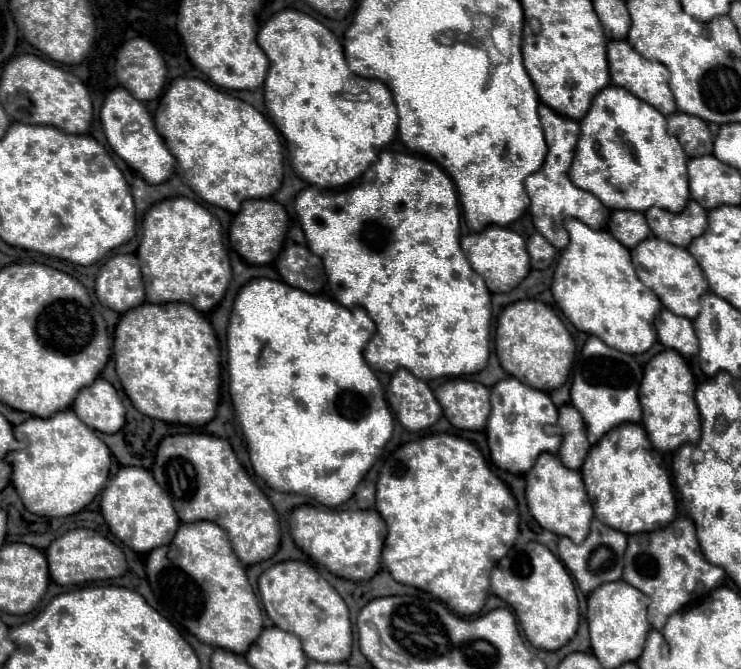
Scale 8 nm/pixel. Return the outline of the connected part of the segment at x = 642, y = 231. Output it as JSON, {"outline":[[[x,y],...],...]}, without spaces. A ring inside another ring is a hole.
{"outline":[[[628,210],[612,212],[608,232],[614,234],[614,238],[618,238],[618,242],[622,242],[626,248],[634,248],[650,236],[650,228],[644,220],[644,214]]]}

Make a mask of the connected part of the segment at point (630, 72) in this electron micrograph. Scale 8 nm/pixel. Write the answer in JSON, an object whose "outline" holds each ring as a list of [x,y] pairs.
{"outline":[[[612,40],[612,42],[608,42],[608,64],[610,64],[610,78],[612,78],[612,84],[614,86],[626,88],[634,96],[638,96],[644,102],[652,104],[664,116],[670,116],[670,114],[676,112],[676,102],[674,102],[672,90],[668,86],[670,74],[668,74],[668,68],[664,64],[644,58],[626,40],[618,40],[618,42]]]}

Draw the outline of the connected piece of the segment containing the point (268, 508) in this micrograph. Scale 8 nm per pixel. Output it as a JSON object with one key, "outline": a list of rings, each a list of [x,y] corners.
{"outline":[[[210,434],[168,436],[158,444],[152,474],[162,490],[170,494],[178,518],[182,522],[210,520],[222,526],[228,532],[232,548],[242,564],[258,564],[272,558],[278,550],[280,526],[276,510],[238,464],[228,440]]]}

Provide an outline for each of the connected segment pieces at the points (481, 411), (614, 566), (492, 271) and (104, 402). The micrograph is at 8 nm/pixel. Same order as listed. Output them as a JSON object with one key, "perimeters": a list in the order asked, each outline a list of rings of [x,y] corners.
{"perimeters":[[[[454,378],[436,390],[444,416],[458,430],[484,430],[490,416],[490,392],[474,380]]],[[[592,520],[592,530],[588,538],[582,544],[574,544],[570,538],[560,538],[558,544],[558,556],[574,576],[578,588],[584,594],[590,594],[594,588],[598,588],[604,582],[614,582],[622,578],[622,566],[624,566],[624,552],[628,546],[628,536],[620,530],[604,526],[600,520]]],[[[488,226],[484,232],[468,234],[460,242],[470,266],[484,278],[490,292],[510,292],[514,290],[530,272],[530,256],[526,250],[526,242],[520,234],[500,228],[500,226]]],[[[98,378],[86,390],[80,390],[72,410],[76,416],[102,434],[116,434],[124,426],[124,404],[110,382]]]]}

